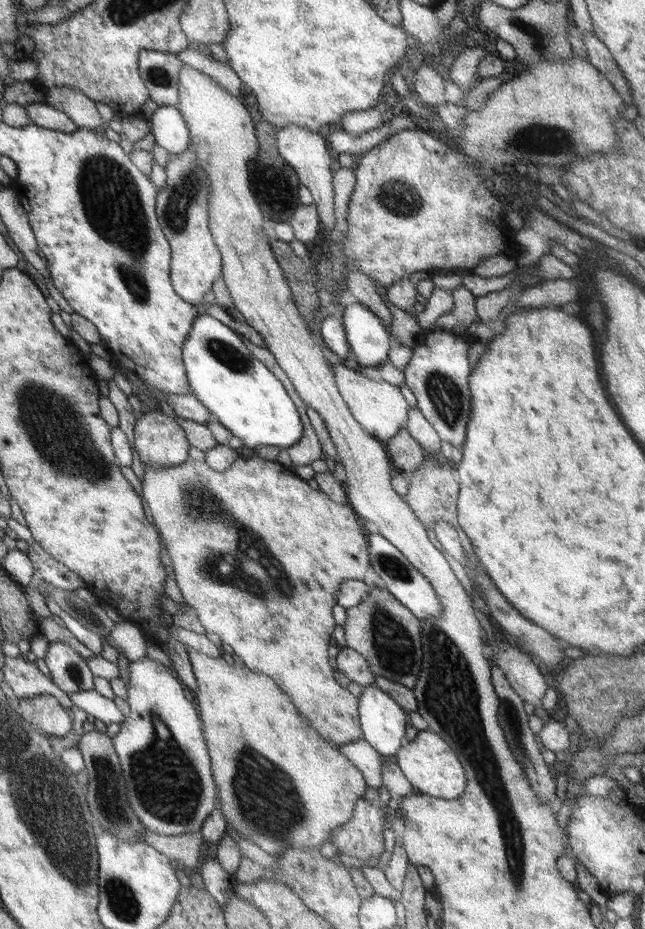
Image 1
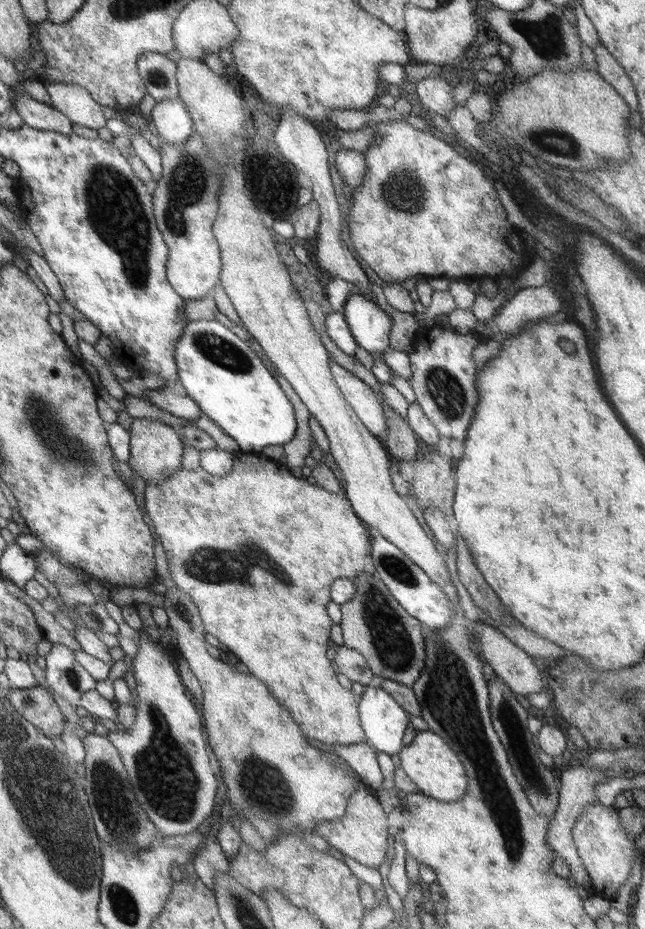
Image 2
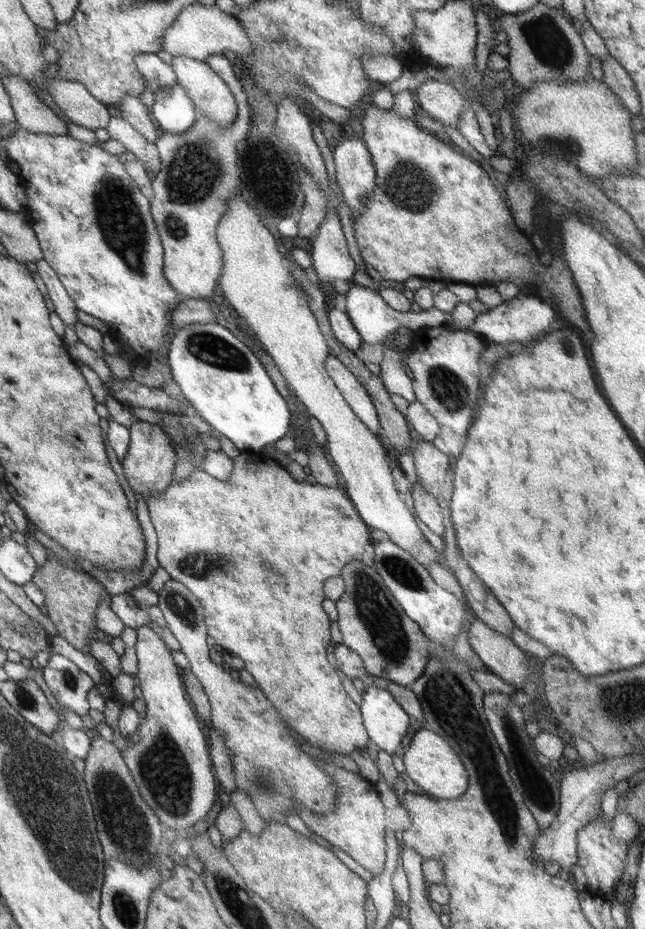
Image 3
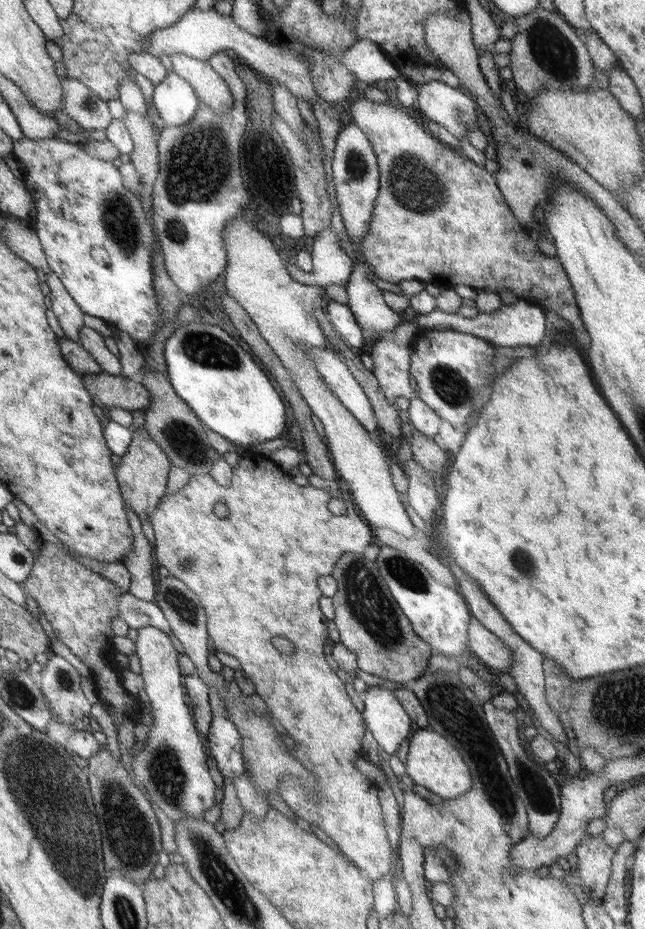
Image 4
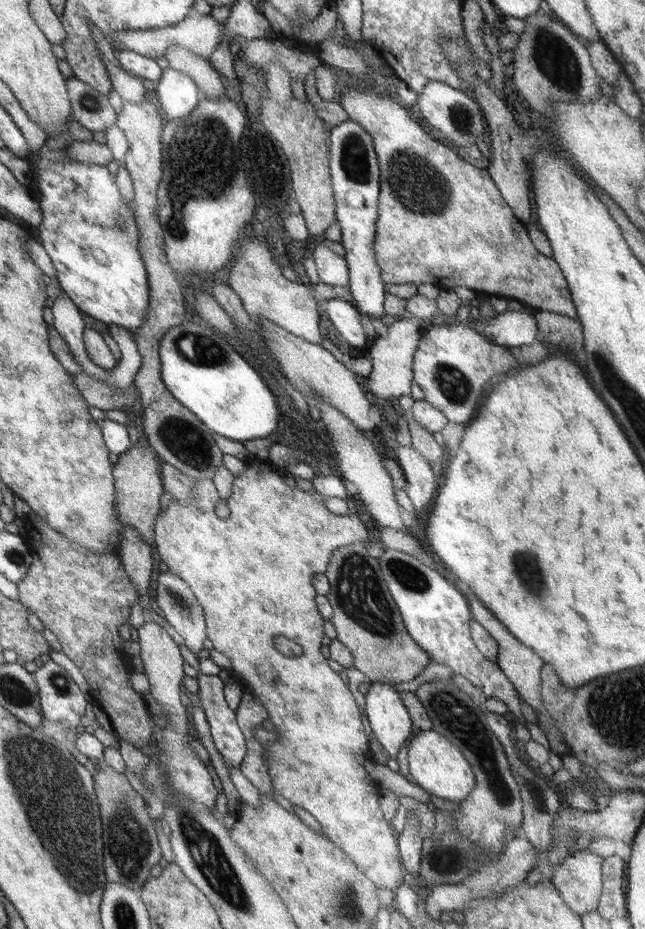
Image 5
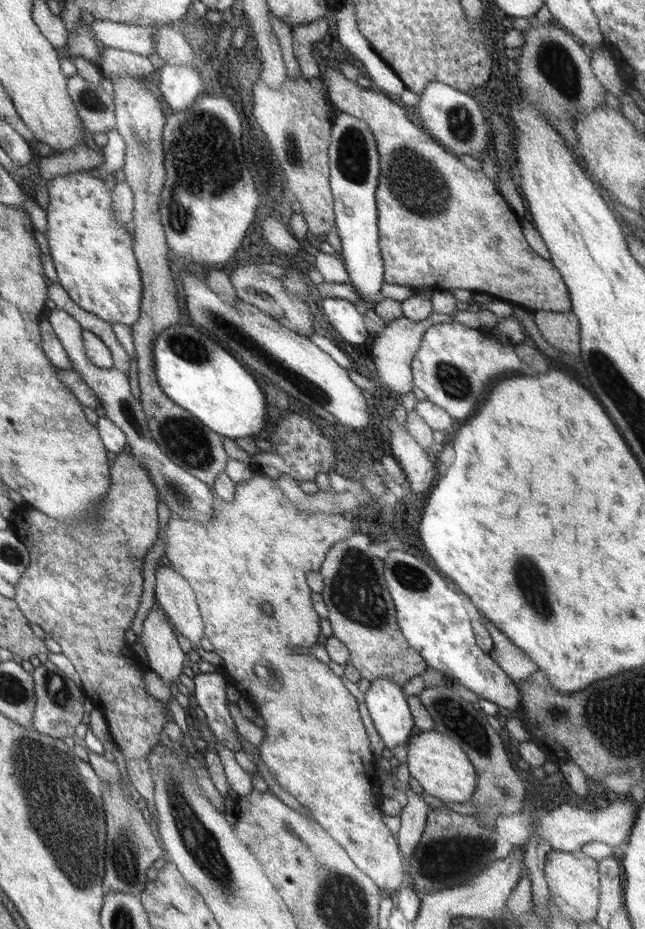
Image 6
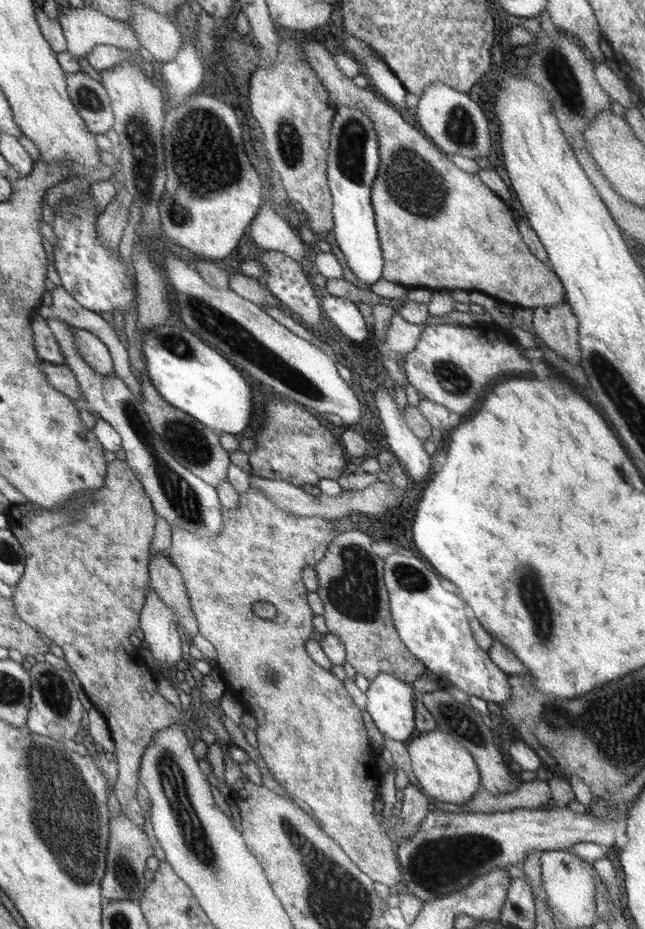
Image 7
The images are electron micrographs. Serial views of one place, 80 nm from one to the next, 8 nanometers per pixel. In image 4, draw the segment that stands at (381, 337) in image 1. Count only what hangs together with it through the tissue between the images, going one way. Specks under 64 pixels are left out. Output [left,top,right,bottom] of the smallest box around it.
[346,261,545,346]

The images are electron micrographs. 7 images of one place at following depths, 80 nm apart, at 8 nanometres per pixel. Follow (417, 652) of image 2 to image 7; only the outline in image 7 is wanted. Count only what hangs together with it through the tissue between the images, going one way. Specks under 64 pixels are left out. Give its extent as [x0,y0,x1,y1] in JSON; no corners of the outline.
[313,529,426,683]

